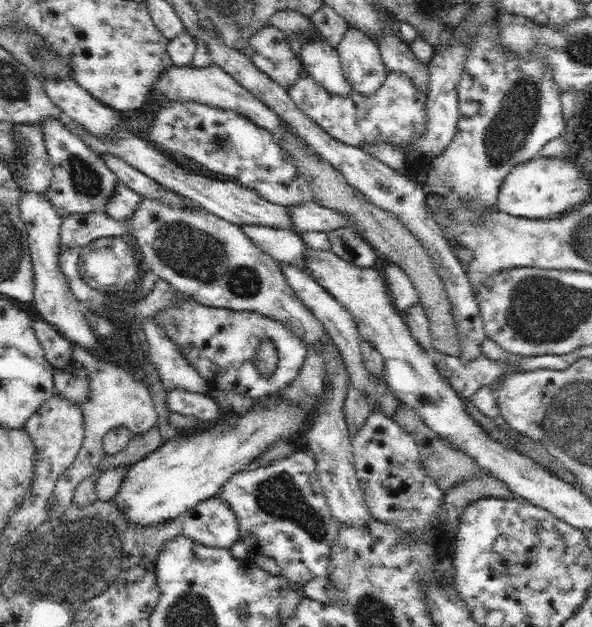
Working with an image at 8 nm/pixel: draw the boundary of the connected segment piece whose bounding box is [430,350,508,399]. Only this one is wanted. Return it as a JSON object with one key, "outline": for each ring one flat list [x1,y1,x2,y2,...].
{"outline":[[433,350,430,357,438,373,454,387,461,399,470,399,480,387,490,385,508,370,508,362,492,361,482,355,464,362,457,356]]}

